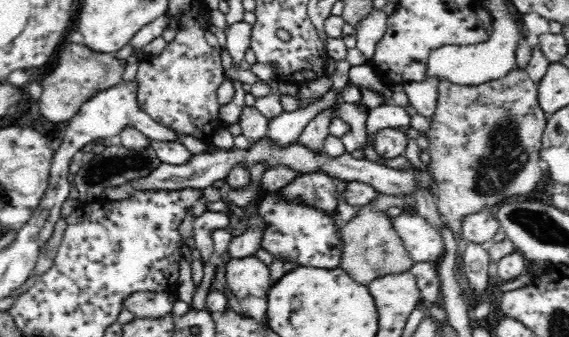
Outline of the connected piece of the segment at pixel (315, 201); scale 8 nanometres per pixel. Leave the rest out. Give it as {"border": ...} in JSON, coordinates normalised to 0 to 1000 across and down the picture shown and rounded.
{"border":[[[571,513],[529,516],[510,543],[483,570],[487,591],[501,602],[518,602],[520,608],[538,608],[550,614],[555,626],[564,626],[576,644],[589,644],[591,611],[589,534]]]}

